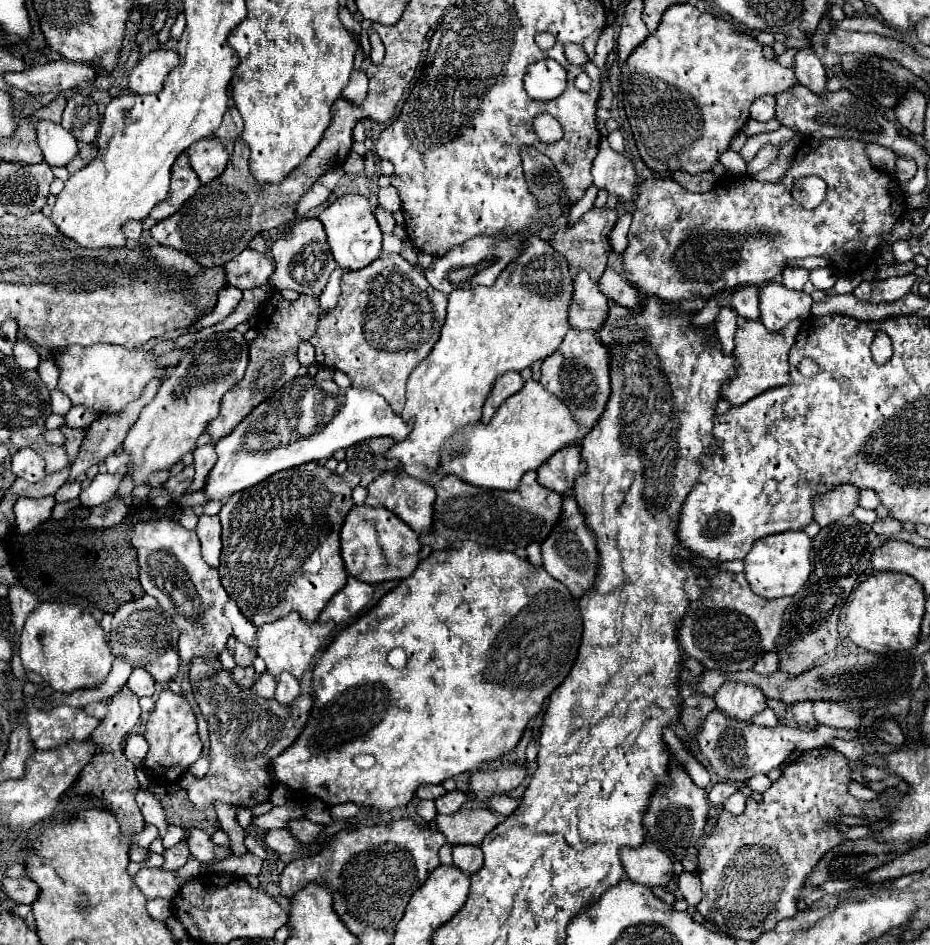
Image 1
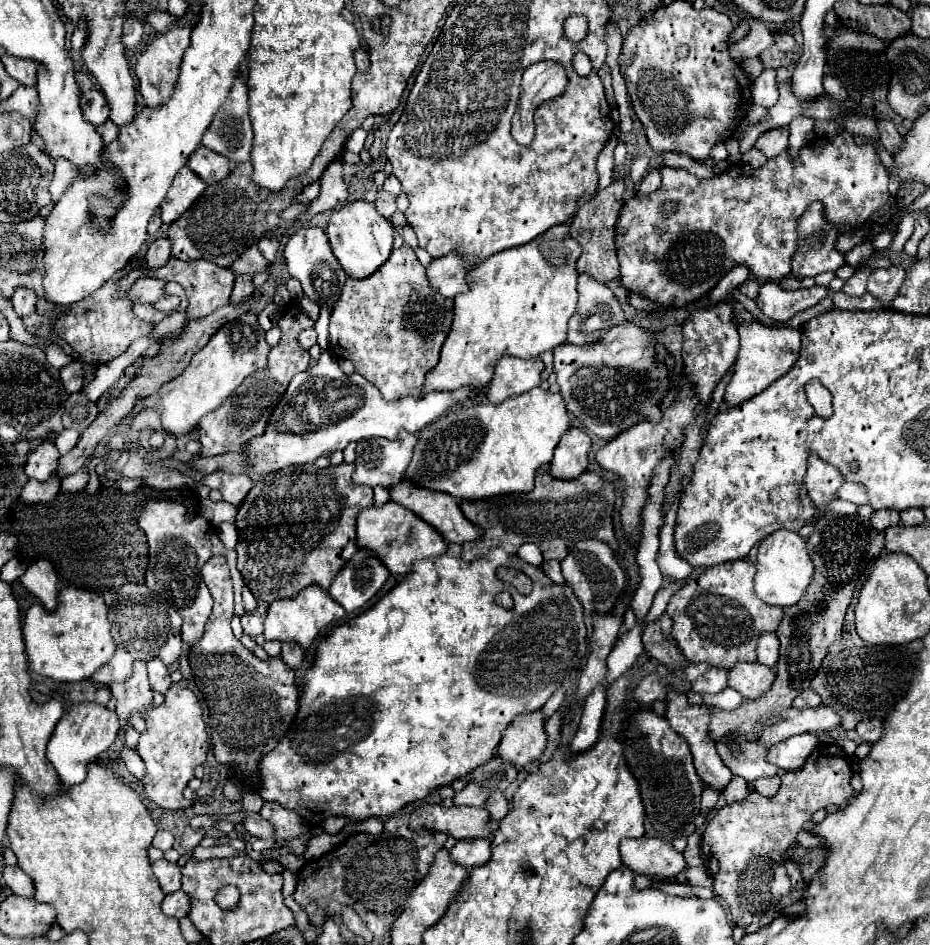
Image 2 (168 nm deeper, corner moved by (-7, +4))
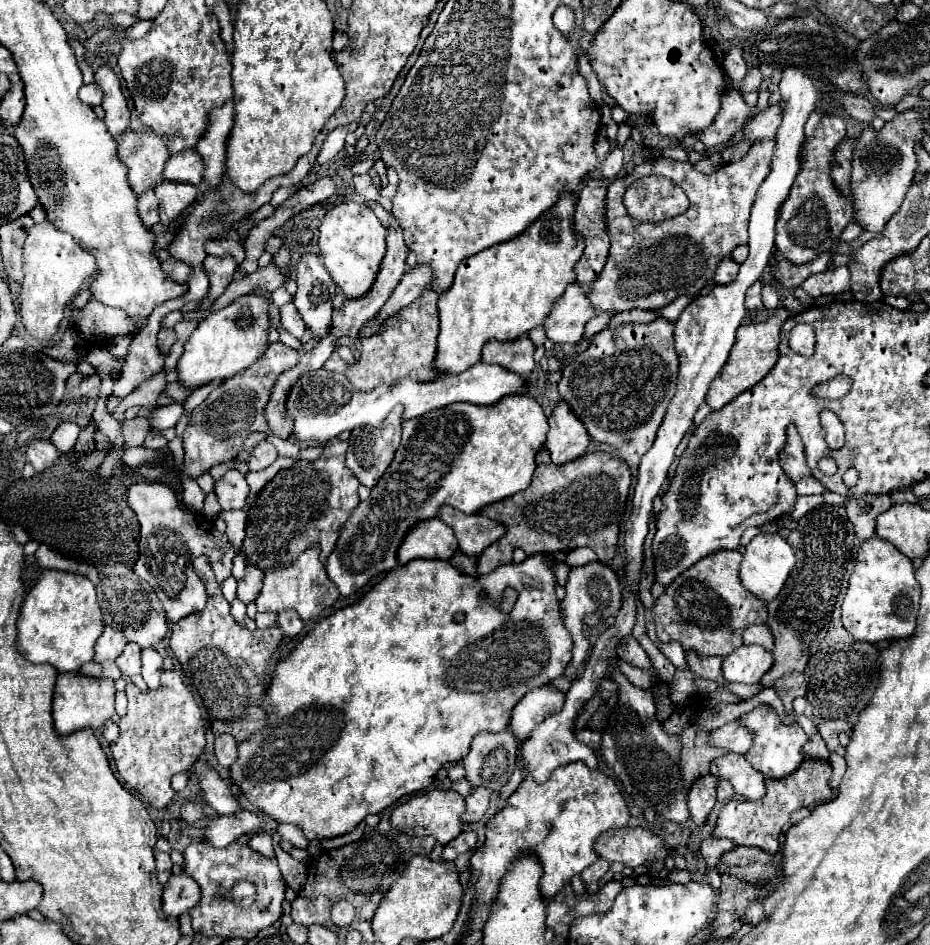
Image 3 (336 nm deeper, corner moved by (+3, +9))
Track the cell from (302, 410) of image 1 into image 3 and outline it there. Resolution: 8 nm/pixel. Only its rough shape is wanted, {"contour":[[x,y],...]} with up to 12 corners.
{"contour":[[478,361],[432,381],[358,391],[342,373],[302,375],[288,397],[294,439],[326,443],[456,401],[496,405],[530,383]]}

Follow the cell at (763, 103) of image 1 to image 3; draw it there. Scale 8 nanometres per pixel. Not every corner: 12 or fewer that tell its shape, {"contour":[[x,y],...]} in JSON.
{"contour":[[750,67],[738,85],[742,93],[758,91],[760,69]]}

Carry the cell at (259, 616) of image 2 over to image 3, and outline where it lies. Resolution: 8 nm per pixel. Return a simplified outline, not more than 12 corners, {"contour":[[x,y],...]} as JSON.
{"contour":[[246,565],[238,581],[238,599],[252,603],[262,587],[264,573]]}

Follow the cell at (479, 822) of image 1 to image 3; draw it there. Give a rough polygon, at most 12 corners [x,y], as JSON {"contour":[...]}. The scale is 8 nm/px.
{"contour":[[432,789],[398,805],[390,825],[432,835],[440,845],[460,835],[464,797]]}

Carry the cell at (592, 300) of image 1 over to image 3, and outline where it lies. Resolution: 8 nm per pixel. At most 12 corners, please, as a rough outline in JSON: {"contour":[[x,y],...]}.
{"contour":[[568,285],[544,321],[550,341],[580,343],[594,317],[586,293]]}

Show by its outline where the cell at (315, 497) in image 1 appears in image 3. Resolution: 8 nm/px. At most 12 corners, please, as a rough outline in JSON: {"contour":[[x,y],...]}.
{"contour":[[348,441],[282,469],[248,511],[248,563],[332,553],[360,481]]}

